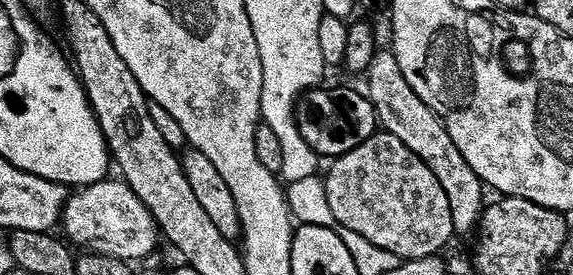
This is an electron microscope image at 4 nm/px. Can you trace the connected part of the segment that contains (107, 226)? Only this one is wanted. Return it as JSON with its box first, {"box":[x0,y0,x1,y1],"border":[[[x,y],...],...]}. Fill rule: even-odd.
{"box":[63,177,158,259],"border":[[[105,177],[73,190],[64,203],[63,238],[73,248],[93,255],[109,255],[115,259],[144,259],[156,247],[158,228],[150,209],[138,201],[134,189],[123,178]]]}

